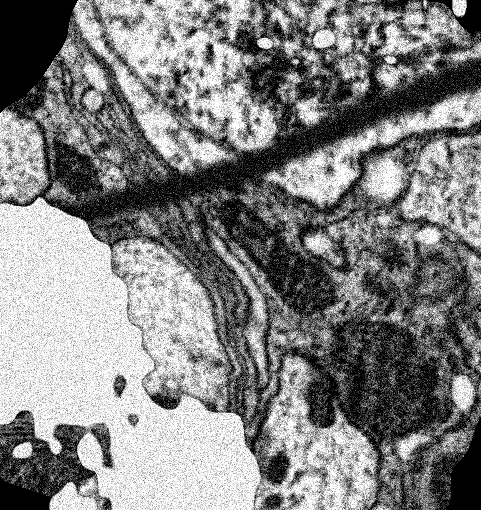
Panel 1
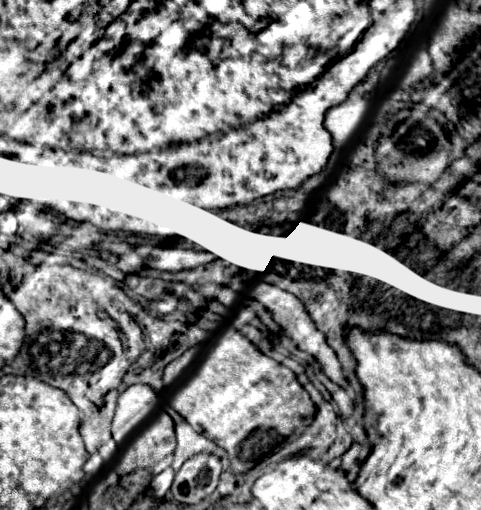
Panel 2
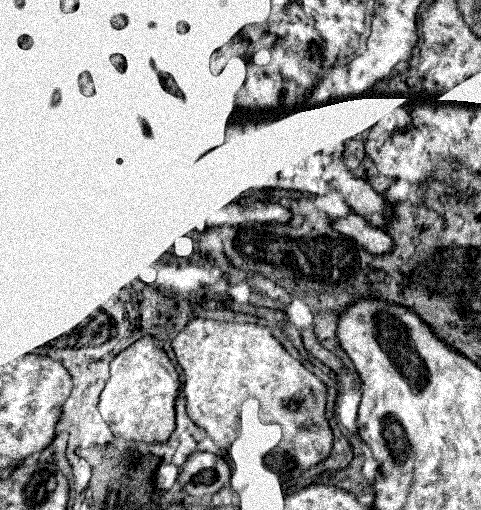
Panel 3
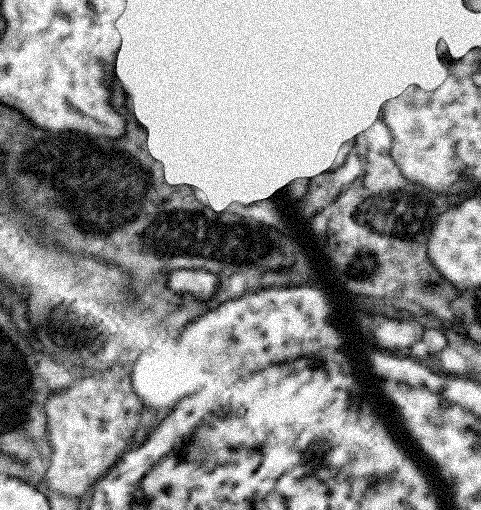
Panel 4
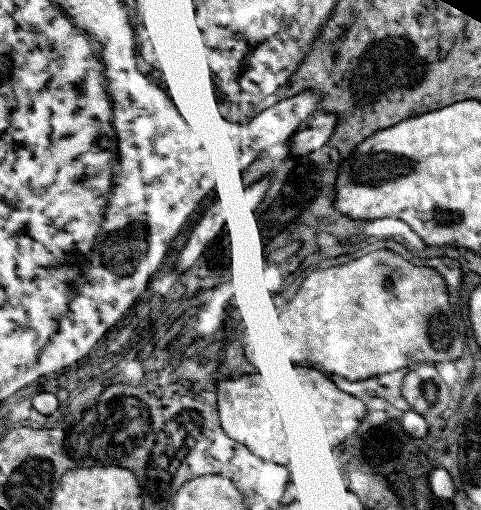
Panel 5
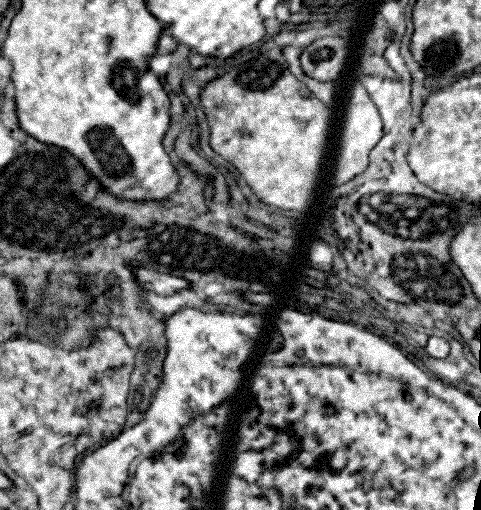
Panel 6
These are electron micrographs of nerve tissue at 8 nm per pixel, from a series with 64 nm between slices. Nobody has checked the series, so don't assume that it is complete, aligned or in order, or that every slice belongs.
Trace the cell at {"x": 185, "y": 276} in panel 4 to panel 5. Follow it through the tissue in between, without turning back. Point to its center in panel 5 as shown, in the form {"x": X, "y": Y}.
{"x": 317, "y": 131}

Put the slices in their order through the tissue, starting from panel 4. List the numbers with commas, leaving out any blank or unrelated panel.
4, 2, 1, 6, 3, 5

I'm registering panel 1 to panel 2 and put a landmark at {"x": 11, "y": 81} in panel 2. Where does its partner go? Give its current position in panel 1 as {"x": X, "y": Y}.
{"x": 150, "y": 2}

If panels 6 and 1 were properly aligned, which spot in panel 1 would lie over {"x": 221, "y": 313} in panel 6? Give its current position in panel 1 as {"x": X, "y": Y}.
{"x": 290, "y": 199}

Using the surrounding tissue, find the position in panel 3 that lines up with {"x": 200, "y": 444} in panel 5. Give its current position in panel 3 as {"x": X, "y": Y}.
{"x": 86, "y": 351}

